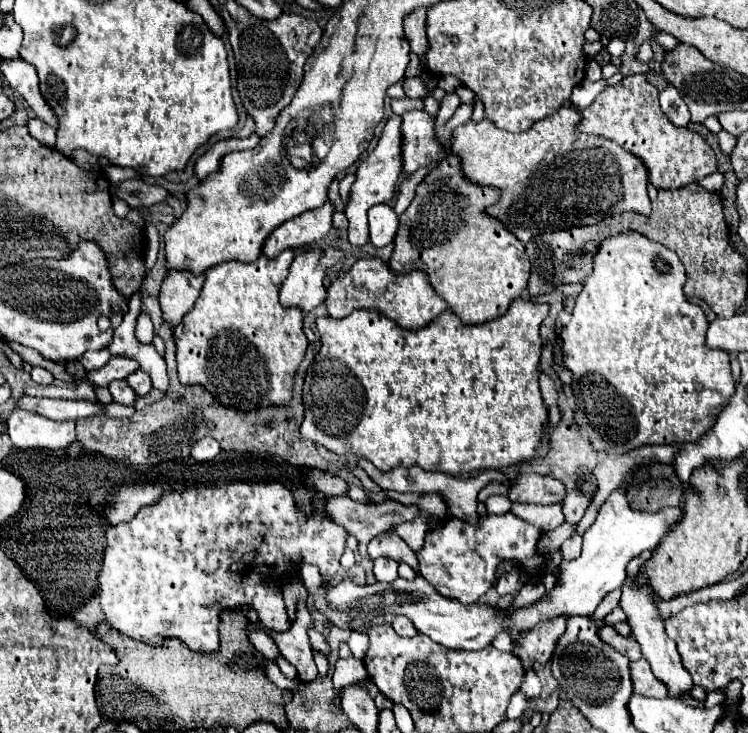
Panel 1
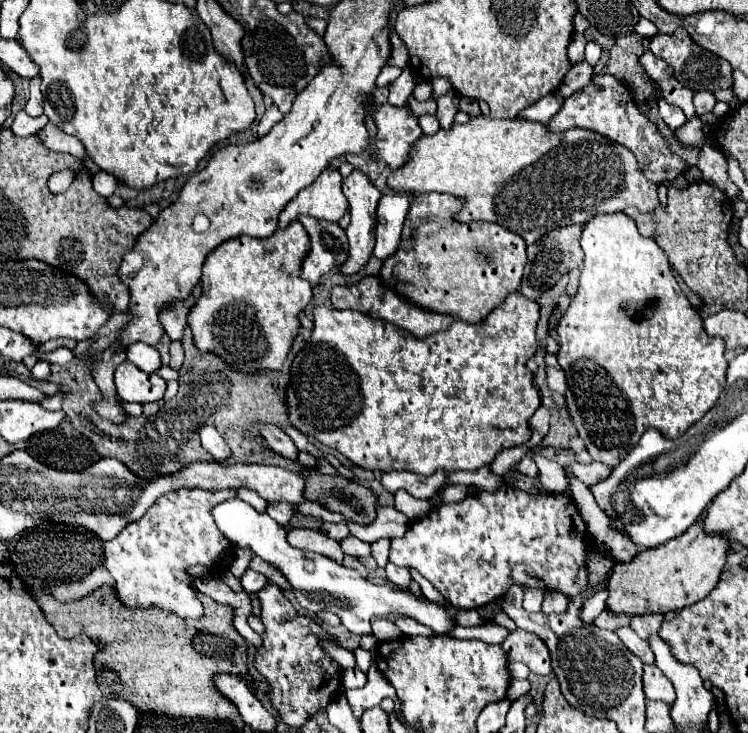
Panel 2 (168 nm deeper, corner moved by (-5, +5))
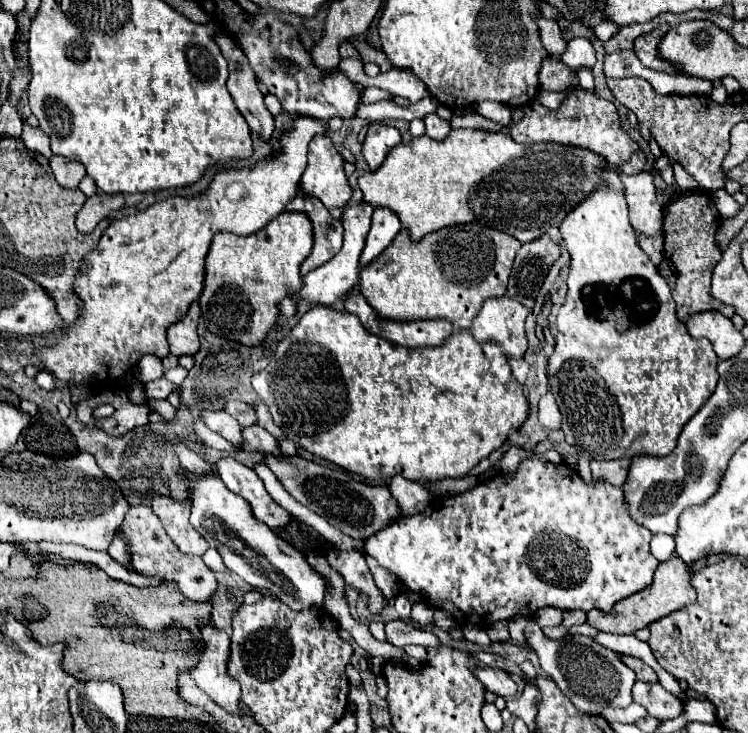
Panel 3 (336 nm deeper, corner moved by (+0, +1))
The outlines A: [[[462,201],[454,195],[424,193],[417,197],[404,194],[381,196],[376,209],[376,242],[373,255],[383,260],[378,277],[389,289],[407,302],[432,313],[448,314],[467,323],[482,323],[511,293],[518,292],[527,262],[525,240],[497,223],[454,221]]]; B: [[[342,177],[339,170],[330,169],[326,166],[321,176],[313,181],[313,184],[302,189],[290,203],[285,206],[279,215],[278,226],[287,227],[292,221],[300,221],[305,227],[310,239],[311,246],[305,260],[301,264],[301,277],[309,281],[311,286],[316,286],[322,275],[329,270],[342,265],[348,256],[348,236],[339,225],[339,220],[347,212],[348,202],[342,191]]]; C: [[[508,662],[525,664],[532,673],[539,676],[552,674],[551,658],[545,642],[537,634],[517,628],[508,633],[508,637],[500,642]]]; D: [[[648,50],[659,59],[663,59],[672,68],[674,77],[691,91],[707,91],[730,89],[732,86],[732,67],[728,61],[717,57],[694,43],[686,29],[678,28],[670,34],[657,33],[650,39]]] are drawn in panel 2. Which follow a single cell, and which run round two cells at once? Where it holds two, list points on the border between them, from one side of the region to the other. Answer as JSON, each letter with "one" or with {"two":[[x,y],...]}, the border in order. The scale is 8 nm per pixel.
{"A":{"two":[[411,197],[403,221],[398,246],[383,260]]},"B":{"two":[[298,220],[301,215],[310,215],[317,219],[337,222]]},"C":"one","D":"one"}

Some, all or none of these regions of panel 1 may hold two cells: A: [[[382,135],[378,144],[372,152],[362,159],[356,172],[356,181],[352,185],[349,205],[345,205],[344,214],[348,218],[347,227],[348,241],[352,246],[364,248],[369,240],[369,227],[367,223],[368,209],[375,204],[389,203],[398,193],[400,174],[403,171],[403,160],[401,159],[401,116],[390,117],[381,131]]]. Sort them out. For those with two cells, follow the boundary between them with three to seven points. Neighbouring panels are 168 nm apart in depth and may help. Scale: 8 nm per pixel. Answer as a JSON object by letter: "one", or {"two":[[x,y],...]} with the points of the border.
{"A":"one"}

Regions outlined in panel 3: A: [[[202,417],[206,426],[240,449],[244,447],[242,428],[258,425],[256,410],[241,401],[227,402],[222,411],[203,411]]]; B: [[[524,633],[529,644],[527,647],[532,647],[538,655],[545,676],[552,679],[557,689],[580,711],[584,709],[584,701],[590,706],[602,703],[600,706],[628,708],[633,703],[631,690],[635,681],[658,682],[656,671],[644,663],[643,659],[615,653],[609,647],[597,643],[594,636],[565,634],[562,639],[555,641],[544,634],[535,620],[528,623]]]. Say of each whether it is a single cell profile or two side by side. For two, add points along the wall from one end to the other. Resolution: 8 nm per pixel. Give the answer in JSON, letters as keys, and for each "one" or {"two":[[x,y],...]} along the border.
{"A":{"two":[[224,410],[233,418],[242,427]]},"B":{"two":[[619,654],[618,656],[633,670],[637,679]]}}

